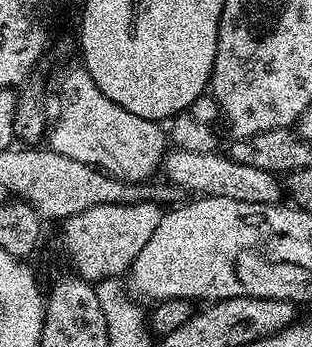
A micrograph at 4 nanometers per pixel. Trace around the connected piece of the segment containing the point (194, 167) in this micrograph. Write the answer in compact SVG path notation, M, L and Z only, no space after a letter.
M174 148L164 157L164 176L168 182L199 195L229 197L246 203L279 203L282 200L285 191L279 188L280 176L276 172L253 169L253 165L237 165L230 156L219 154L217 151L201 154Z

